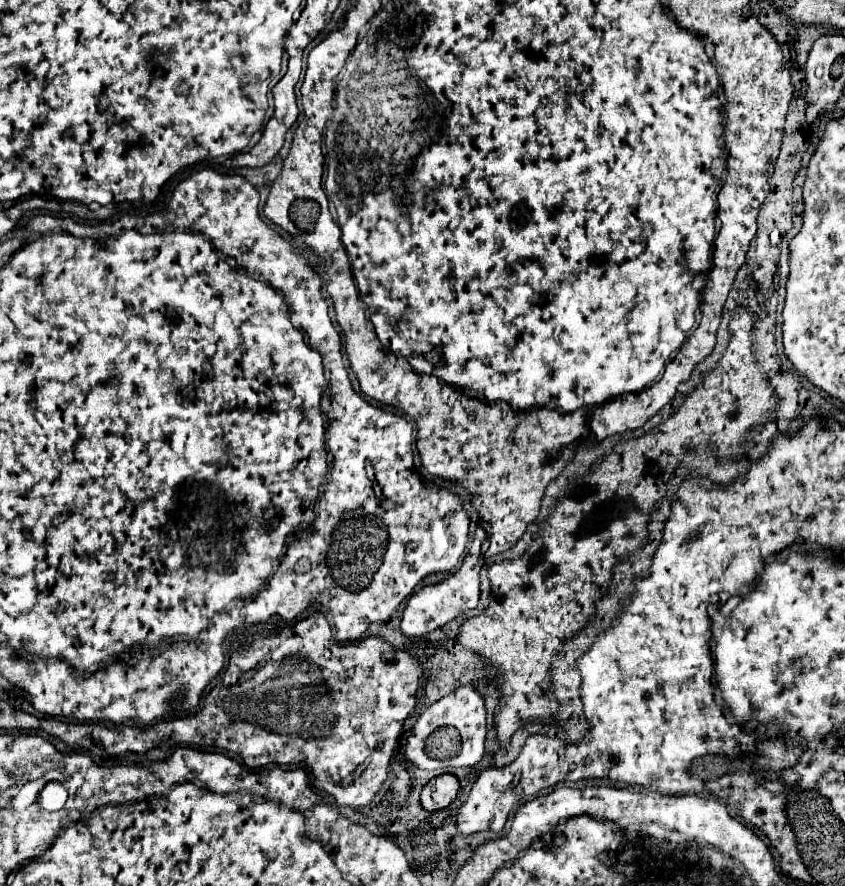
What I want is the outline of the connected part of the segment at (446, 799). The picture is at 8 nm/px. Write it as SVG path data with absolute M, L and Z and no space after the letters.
M450 773L438 775L424 785L424 789L422 789L422 807L428 809L428 811L444 809L456 799L458 789L460 789L460 783L458 783L456 775L450 775Z

